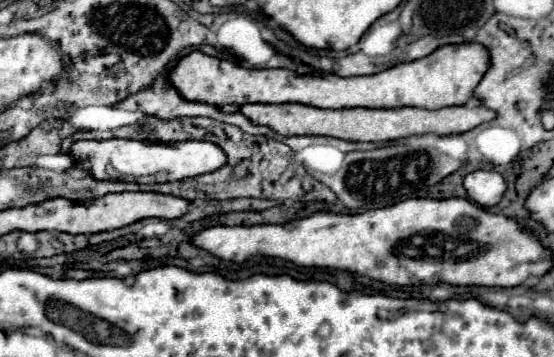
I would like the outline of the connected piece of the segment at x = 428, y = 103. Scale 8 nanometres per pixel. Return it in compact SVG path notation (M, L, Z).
M478 43L444 45L428 57L394 65L376 75L340 77L338 75L296 75L288 69L246 69L230 61L222 61L200 51L184 55L172 73L168 85L174 87L186 101L198 101L208 105L246 105L246 103L302 103L322 109L344 107L424 107L442 109L450 105L464 105L478 81L488 69L488 51Z

